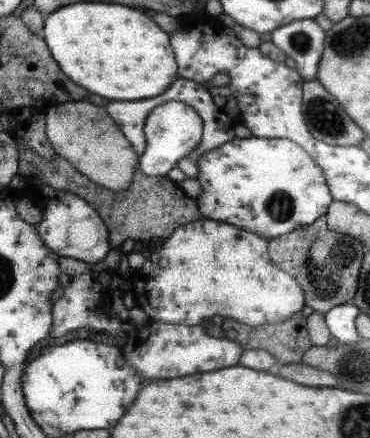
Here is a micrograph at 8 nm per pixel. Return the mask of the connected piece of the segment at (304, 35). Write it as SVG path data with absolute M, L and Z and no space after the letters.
M315 19L291 21L271 33L272 43L287 57L296 61L296 68L305 81L316 80L320 59L326 50L324 30Z

